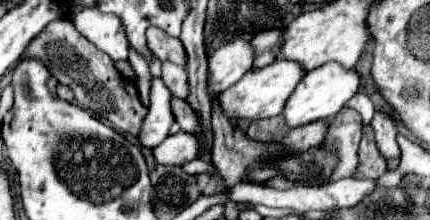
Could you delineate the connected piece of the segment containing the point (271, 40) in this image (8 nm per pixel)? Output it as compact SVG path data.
M270 29L270 31L262 31L258 37L252 39L252 45L256 49L254 67L264 67L278 57L282 33L284 33L284 29Z

